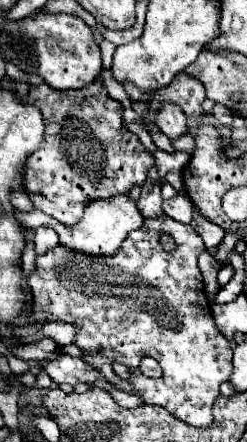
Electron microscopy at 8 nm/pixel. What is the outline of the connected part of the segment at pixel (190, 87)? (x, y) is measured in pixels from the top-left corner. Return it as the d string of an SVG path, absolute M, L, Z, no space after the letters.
M178 73L168 87L158 89L154 93L154 99L148 103L148 111L142 115L142 123L144 123L144 127L148 123L154 123L154 119L164 103L178 105L186 113L188 119L202 119L204 101L206 101L204 85L198 79L194 79L192 75Z

